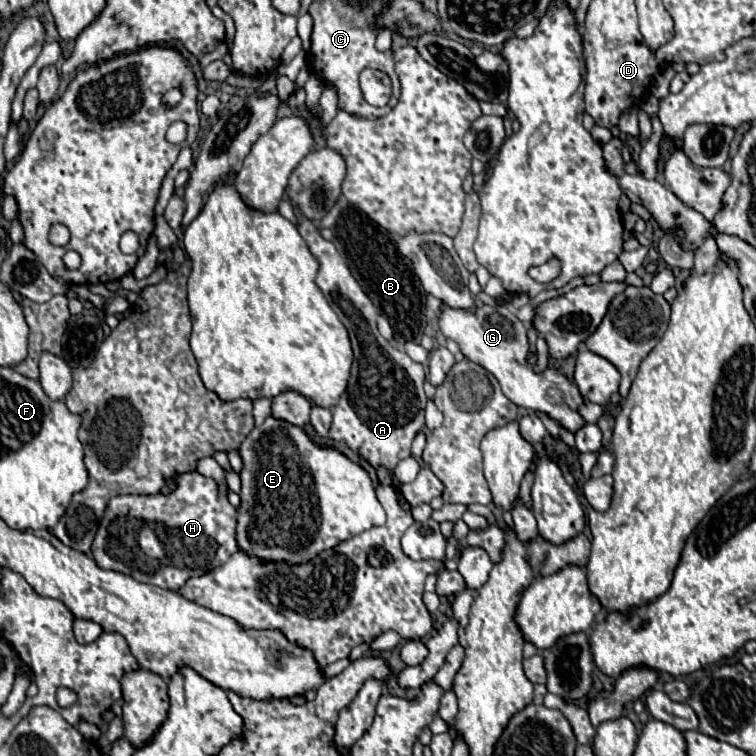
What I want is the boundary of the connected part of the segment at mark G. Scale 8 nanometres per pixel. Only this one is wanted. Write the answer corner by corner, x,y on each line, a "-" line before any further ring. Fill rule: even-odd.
443,306
439,328
445,334
445,338
451,338
459,344
461,352
469,360
481,364
499,380
503,394
513,404
547,414
551,420
555,420
561,428
569,430
571,434
575,434
587,424
579,414
579,408
585,404
585,398
581,396
579,388
551,364
543,372
539,374
535,372
535,364
529,362
527,328
507,306
499,308
483,306
483,308
473,308
473,312
461,312

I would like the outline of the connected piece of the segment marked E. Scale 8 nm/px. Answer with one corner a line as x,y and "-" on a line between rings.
267,416
261,426
255,426
239,446
243,468
241,478
241,506
237,508
237,546
263,562
307,564
319,552
337,546
373,526
385,524
385,510
375,498
373,482
365,468
347,458
335,448
317,446
301,426
289,424
281,418

